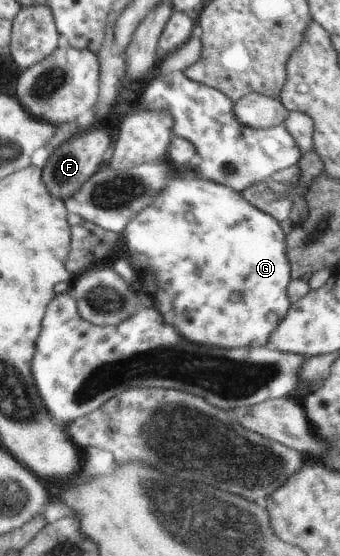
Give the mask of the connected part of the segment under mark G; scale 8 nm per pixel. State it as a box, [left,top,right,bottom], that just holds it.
[125,174,293,349]

